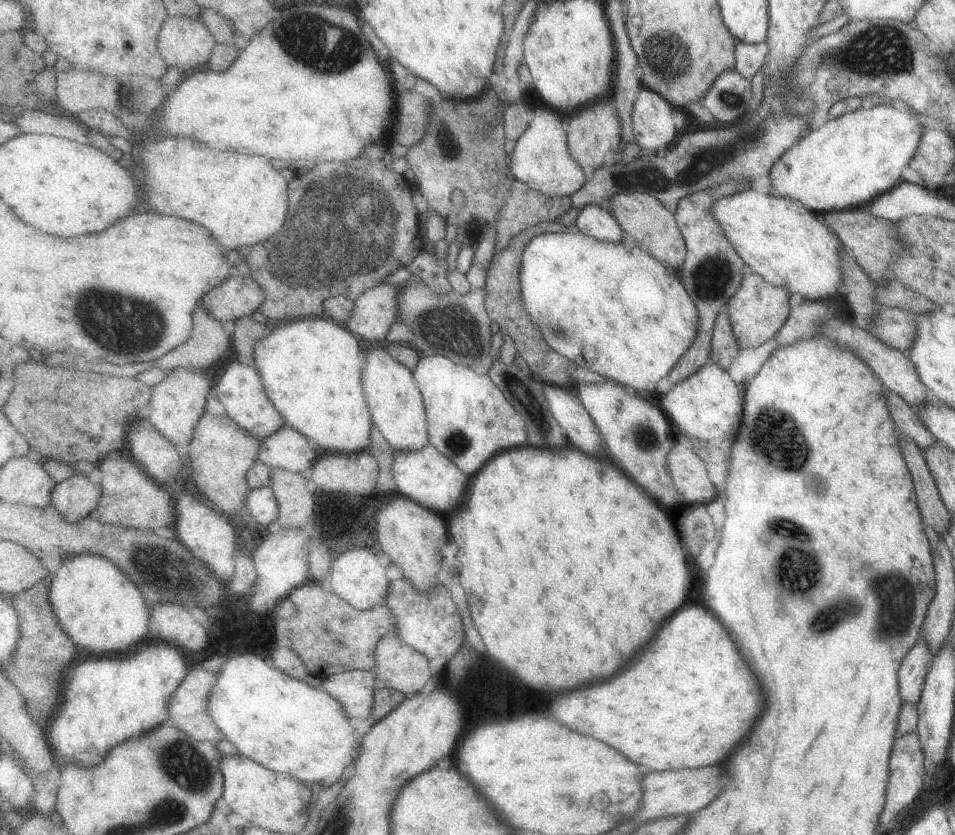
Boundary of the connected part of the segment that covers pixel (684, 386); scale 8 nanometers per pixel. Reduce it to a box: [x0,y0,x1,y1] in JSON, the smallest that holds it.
[661,362,743,442]

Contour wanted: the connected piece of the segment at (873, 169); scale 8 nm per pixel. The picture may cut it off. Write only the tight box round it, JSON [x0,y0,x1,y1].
[769,104,929,216]

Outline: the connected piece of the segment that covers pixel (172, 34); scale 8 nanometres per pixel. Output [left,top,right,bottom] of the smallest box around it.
[161,16,217,74]

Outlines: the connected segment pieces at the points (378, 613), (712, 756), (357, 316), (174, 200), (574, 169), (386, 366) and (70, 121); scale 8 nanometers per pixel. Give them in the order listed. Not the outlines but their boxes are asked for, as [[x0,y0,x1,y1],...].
[[277,580,397,680],[551,604,761,772],[347,284,403,340],[143,136,291,252],[511,106,587,198],[365,348,431,452],[15,110,91,146]]

